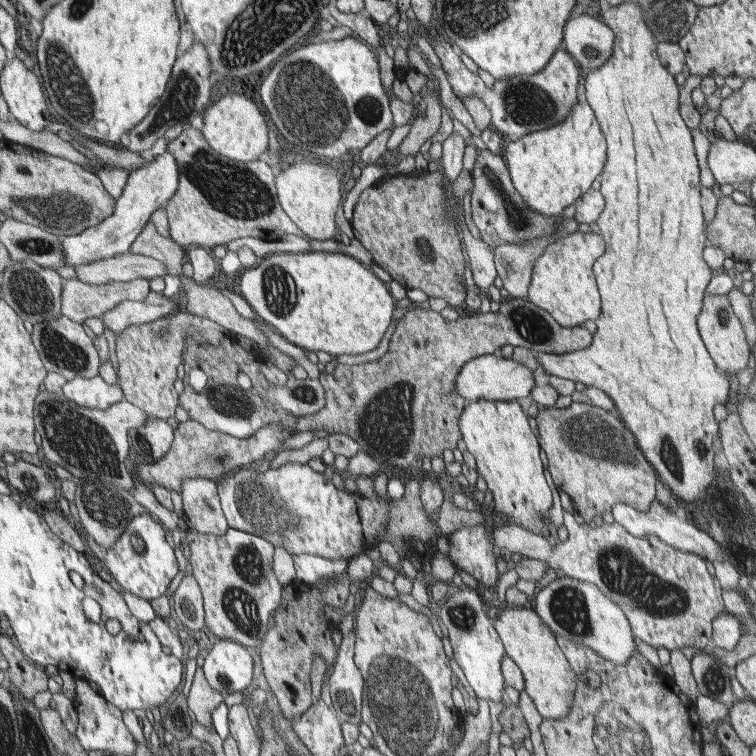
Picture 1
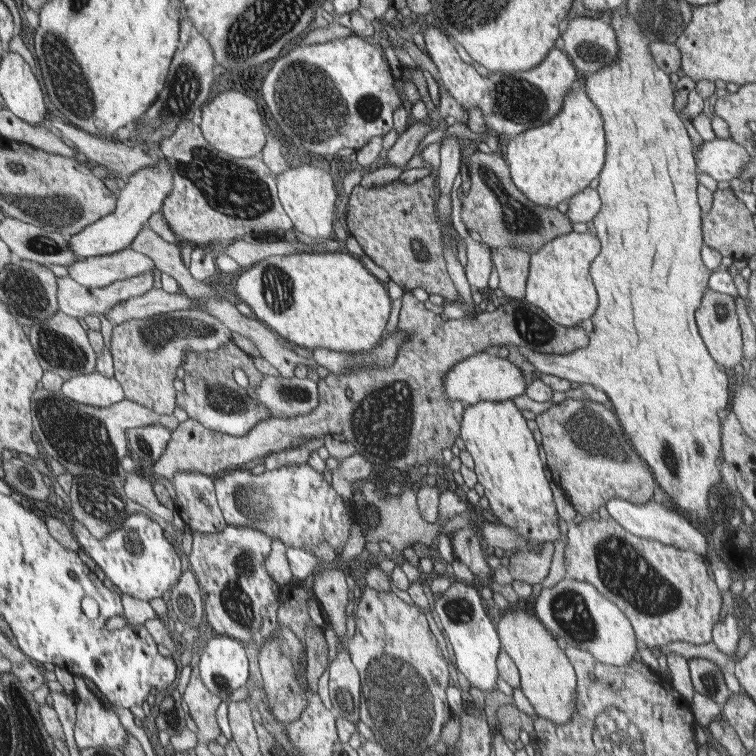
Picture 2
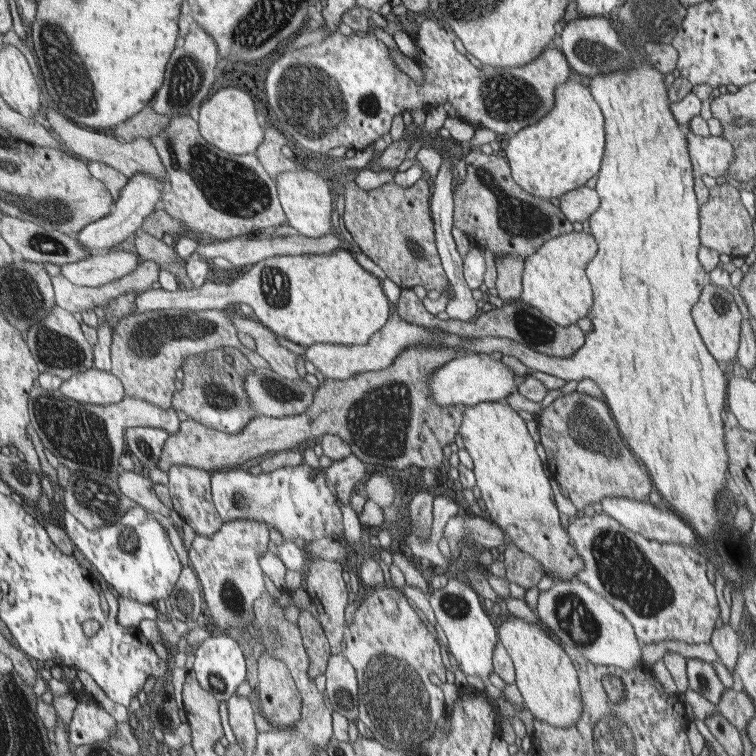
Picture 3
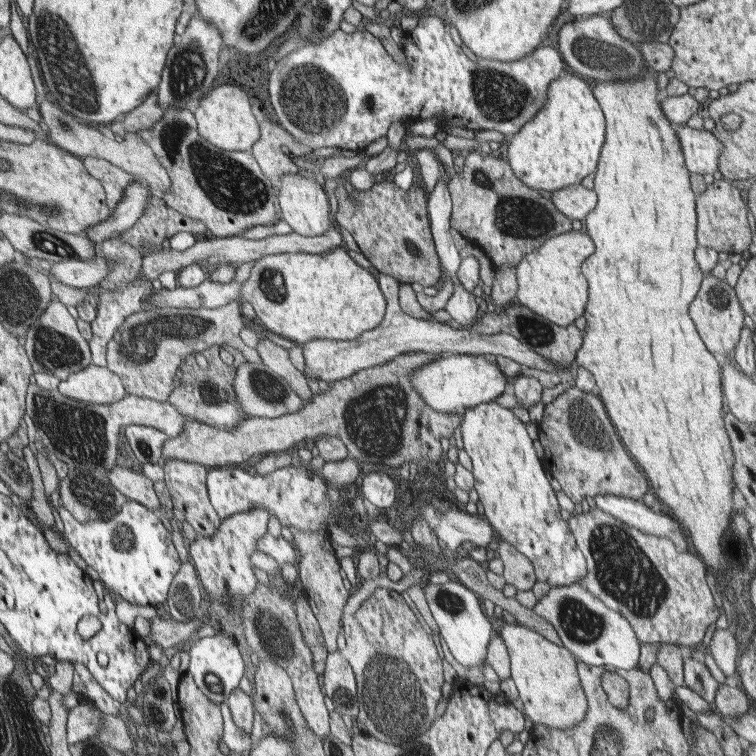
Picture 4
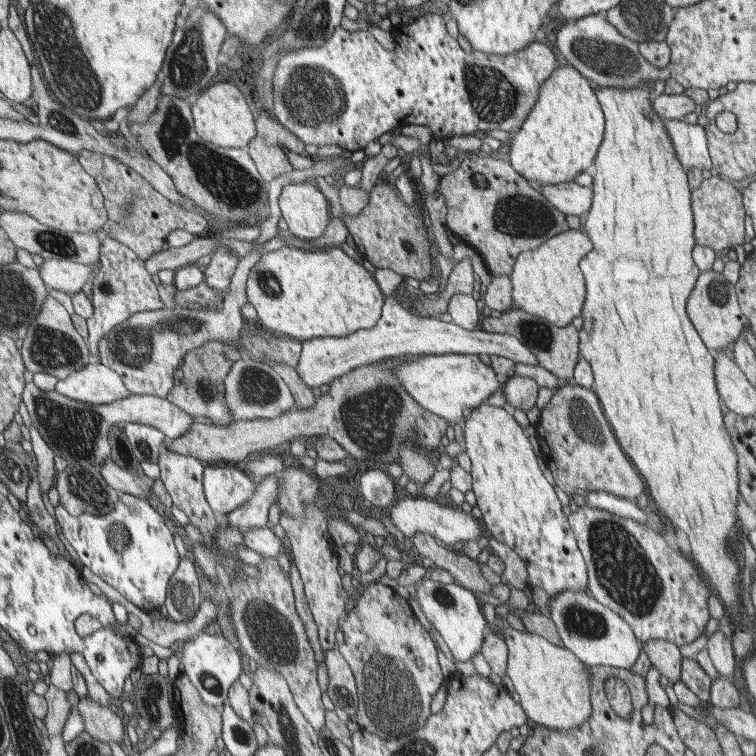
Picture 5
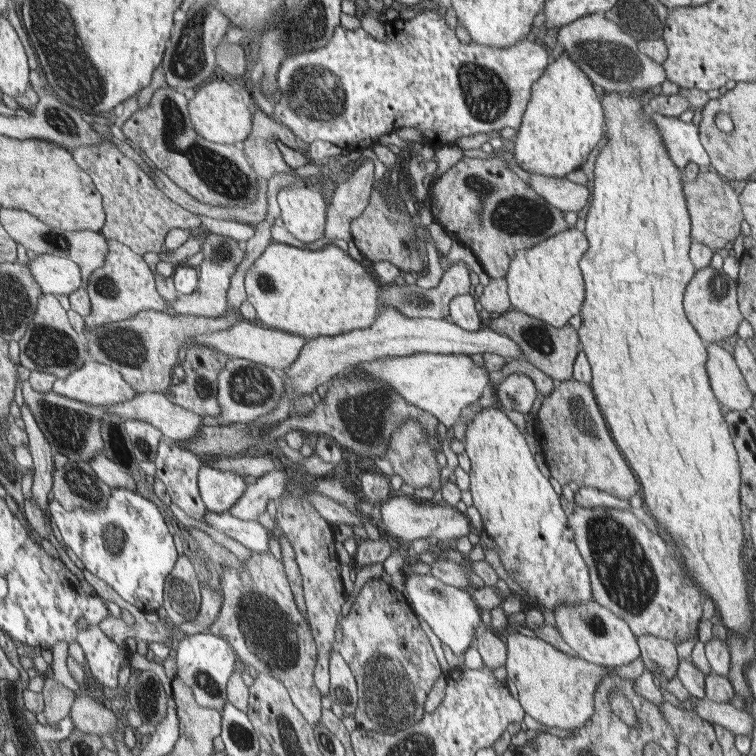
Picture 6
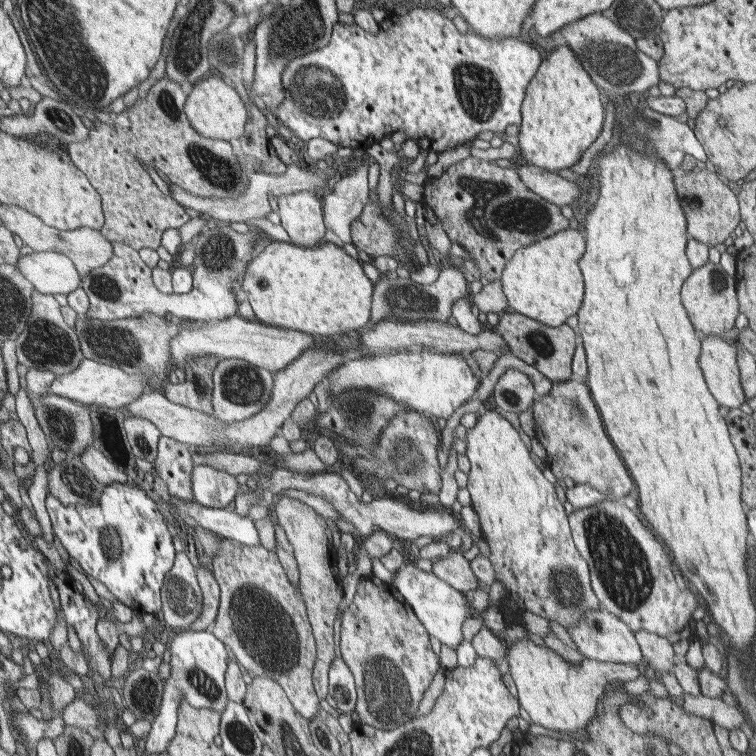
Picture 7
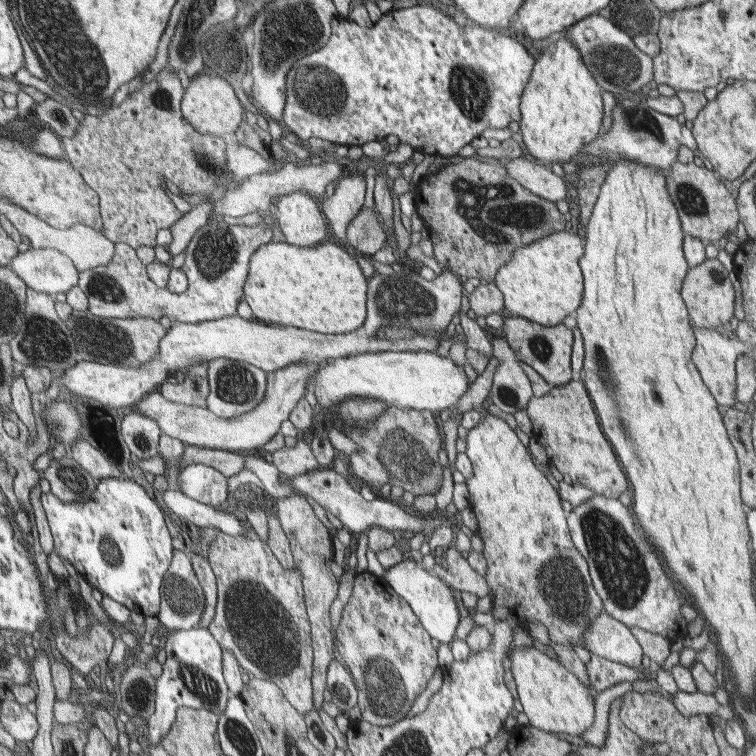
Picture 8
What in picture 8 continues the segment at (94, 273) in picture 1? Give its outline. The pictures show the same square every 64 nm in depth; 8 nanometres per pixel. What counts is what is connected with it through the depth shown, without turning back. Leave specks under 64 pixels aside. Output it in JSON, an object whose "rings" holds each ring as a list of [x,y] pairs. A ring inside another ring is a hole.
{"rings":[[[31,248],[27,252],[19,252],[7,266],[27,288],[50,296],[67,294],[79,280],[79,271],[69,256],[50,249]]]}

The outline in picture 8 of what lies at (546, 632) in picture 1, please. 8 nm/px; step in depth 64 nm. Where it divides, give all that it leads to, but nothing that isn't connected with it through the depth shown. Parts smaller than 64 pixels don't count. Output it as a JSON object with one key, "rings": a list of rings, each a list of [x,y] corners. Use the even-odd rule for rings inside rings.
{"rings":[[[539,645],[515,647],[510,659],[510,670],[518,689],[518,698],[531,726],[545,732],[578,737],[592,726],[595,700],[578,680],[578,676],[568,672],[551,651]],[[591,655],[590,661],[586,664],[590,686],[599,694],[612,685],[624,682],[633,682],[638,679],[637,670],[624,664],[606,660],[598,655]]]}

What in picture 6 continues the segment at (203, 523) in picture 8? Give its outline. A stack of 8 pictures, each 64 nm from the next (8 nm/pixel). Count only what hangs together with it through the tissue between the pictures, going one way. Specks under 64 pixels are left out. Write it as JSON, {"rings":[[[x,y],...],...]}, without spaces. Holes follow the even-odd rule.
{"rings":[[[230,511],[204,513],[204,522],[223,532],[234,540],[241,542],[250,551],[270,551],[269,533],[258,521],[242,520],[234,517]]]}

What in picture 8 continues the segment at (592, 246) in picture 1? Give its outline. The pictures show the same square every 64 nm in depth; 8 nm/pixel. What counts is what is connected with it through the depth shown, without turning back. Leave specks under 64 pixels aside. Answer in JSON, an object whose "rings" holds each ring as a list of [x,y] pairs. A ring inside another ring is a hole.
{"rings":[[[558,232],[518,250],[492,281],[503,295],[503,314],[522,316],[546,327],[560,324],[582,302],[583,273],[578,260],[585,254],[584,248],[578,233]]]}

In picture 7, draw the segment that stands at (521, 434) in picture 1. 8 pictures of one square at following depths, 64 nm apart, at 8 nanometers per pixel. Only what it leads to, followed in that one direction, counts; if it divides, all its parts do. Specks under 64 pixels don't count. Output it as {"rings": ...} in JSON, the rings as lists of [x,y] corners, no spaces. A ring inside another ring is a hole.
{"rings":[[[491,405],[483,409],[479,413],[478,422],[467,429],[466,444],[465,454],[471,464],[467,474],[471,505],[480,519],[482,538],[490,547],[489,560],[496,574],[495,581],[500,582],[506,590],[501,607],[504,622],[508,625],[509,620],[516,620],[516,616],[532,612],[547,621],[558,622],[565,629],[578,626],[580,616],[586,610],[596,610],[601,604],[597,593],[593,591],[589,563],[574,548],[568,518],[560,500],[556,498],[554,486],[532,462],[530,450],[524,446],[518,432]]]}

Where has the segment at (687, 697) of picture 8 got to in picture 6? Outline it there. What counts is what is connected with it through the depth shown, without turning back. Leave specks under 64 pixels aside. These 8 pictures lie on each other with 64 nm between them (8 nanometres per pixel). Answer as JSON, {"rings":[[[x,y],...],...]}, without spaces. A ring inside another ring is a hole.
{"rings":[[[689,698],[688,708],[703,720],[710,722],[713,726],[718,724],[729,732],[746,734],[753,732],[755,721],[745,710],[729,707],[705,698]]]}

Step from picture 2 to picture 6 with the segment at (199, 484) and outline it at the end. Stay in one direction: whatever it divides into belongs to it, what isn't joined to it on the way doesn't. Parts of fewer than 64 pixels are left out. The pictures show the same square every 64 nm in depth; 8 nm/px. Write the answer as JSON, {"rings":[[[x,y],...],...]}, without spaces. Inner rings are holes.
{"rings":[[[166,437],[158,445],[155,465],[155,476],[164,482],[172,503],[178,505],[188,516],[204,522],[204,513],[208,508],[199,496],[199,457],[184,449],[178,441]]]}

